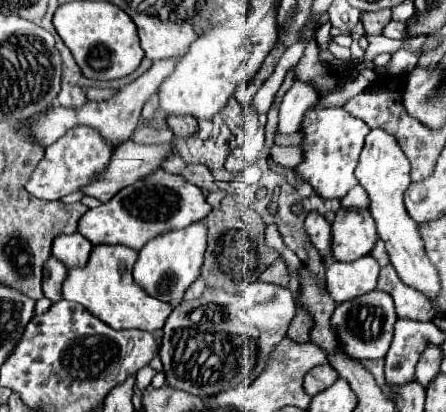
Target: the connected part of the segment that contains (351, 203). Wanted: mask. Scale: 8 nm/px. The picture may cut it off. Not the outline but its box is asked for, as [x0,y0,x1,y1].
[341,185,369,209]

